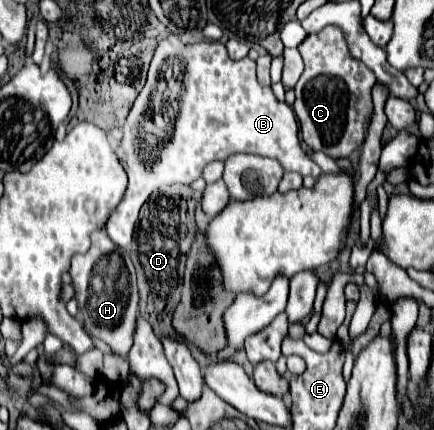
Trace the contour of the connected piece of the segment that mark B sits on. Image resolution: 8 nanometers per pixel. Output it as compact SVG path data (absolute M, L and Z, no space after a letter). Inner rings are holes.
M174 35L162 39L154 51L146 85L124 121L124 137L118 147L118 159L128 173L128 191L106 223L108 237L118 247L126 249L132 243L138 227L138 211L156 189L174 183L190 185L200 177L206 163L224 161L232 153L256 153L272 157L280 161L284 171L298 171L302 177L318 177L318 173L322 173L320 167L300 147L298 121L292 107L278 101L270 87L262 87L256 81L256 63L252 59L244 57L240 61L232 61L226 53L226 47L218 41L182 45L182 41ZM174 56L186 63L182 103L179 104L176 115L175 130L163 141L160 161L156 165L146 165L138 155L138 147L142 141L140 123L150 119L150 93L156 89L157 79L162 74L167 59Z

